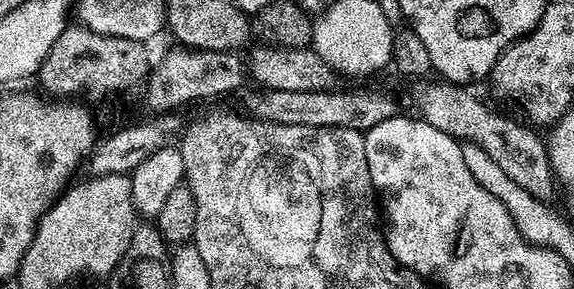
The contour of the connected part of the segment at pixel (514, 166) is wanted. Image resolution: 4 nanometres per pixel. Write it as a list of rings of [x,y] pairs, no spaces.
[[[439,82],[440,84],[428,85],[420,96],[419,119],[430,126],[450,134],[455,140],[476,144],[506,173],[506,178],[518,182],[522,190],[526,190],[534,198],[548,202],[551,196],[558,192],[558,181],[552,174],[548,145],[539,136],[537,129],[532,126],[523,128],[514,120],[506,116],[499,116],[491,112],[474,93],[468,92],[467,87]]]

